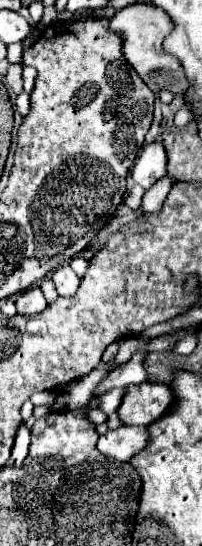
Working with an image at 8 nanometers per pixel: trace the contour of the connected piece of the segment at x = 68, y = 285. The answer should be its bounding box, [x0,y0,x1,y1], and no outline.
[51,264,81,298]

